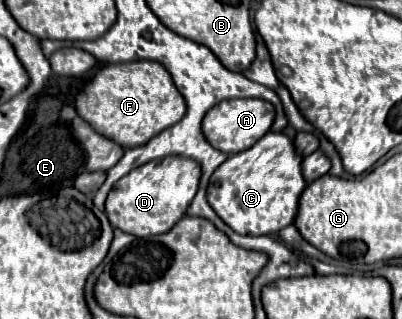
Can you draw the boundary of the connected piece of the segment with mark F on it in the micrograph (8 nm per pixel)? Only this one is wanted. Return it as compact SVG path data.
M135 61L105 65L85 85L73 103L77 115L85 119L99 135L115 141L121 147L137 147L147 143L163 129L183 119L187 107L185 99L173 85L169 73L161 63Z

